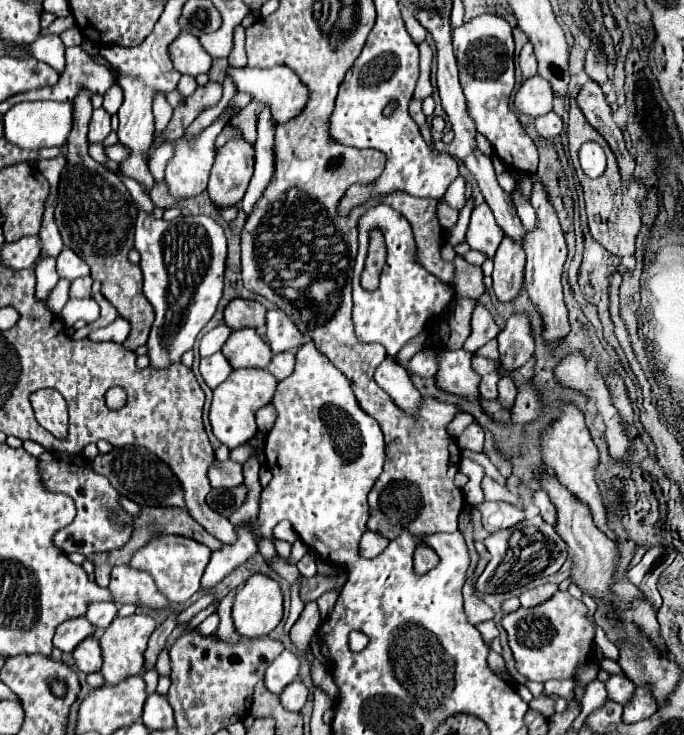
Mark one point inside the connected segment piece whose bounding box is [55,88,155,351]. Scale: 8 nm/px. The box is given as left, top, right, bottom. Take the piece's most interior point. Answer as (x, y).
(95, 213)

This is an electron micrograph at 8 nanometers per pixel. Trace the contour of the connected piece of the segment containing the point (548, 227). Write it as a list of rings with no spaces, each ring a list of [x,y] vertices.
[[[535,173],[531,175],[531,181],[533,181],[531,205],[537,213],[537,223],[535,223],[533,231],[527,231],[527,245],[523,245],[525,253],[527,253],[525,287],[527,287],[531,301],[537,305],[537,309],[541,311],[541,315],[545,319],[545,333],[543,333],[545,341],[549,347],[555,347],[555,341],[563,339],[569,331],[567,309],[563,303],[563,289],[561,289],[561,273],[563,273],[563,265],[567,259],[567,245],[565,245],[563,229],[559,225],[559,217],[557,217],[549,197],[547,197],[543,183],[539,181],[539,177]]]

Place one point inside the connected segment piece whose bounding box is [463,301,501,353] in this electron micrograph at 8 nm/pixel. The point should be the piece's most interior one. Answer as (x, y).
(483, 328)

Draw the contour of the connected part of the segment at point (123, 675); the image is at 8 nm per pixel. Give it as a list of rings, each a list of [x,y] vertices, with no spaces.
[[[131,615],[131,617],[117,617],[101,635],[101,649],[103,649],[103,667],[101,673],[109,685],[117,685],[119,681],[141,675],[145,663],[145,649],[151,633],[155,631],[155,621],[149,615]]]

